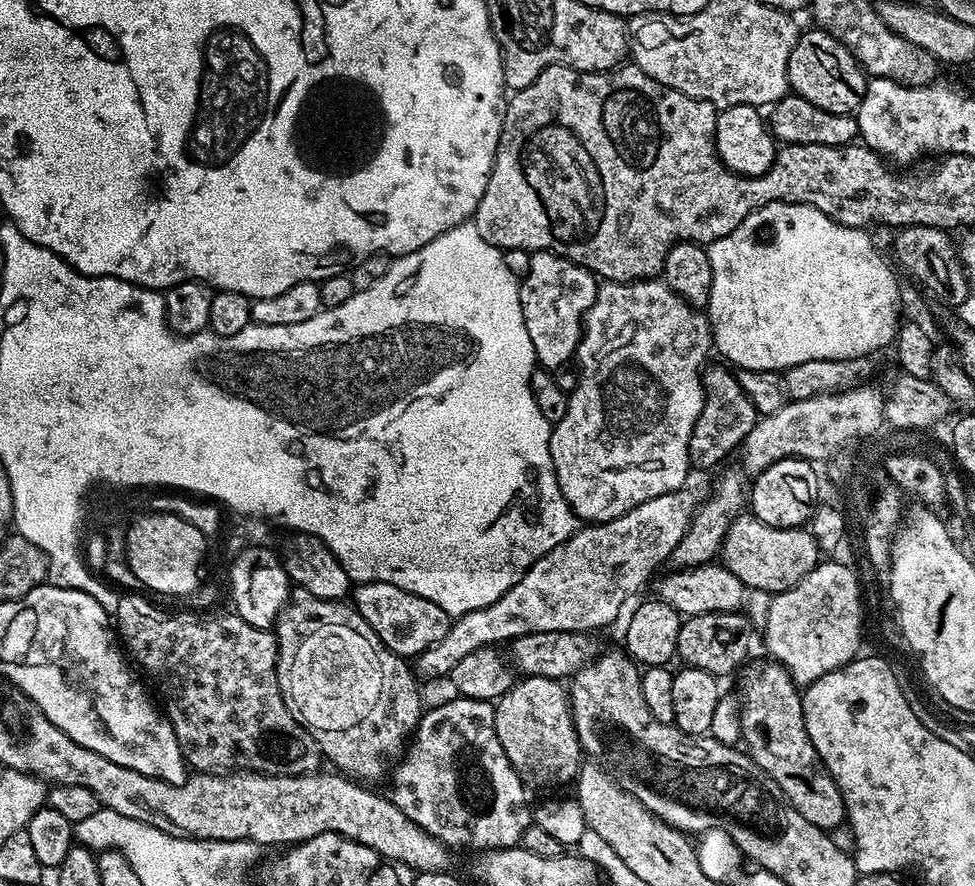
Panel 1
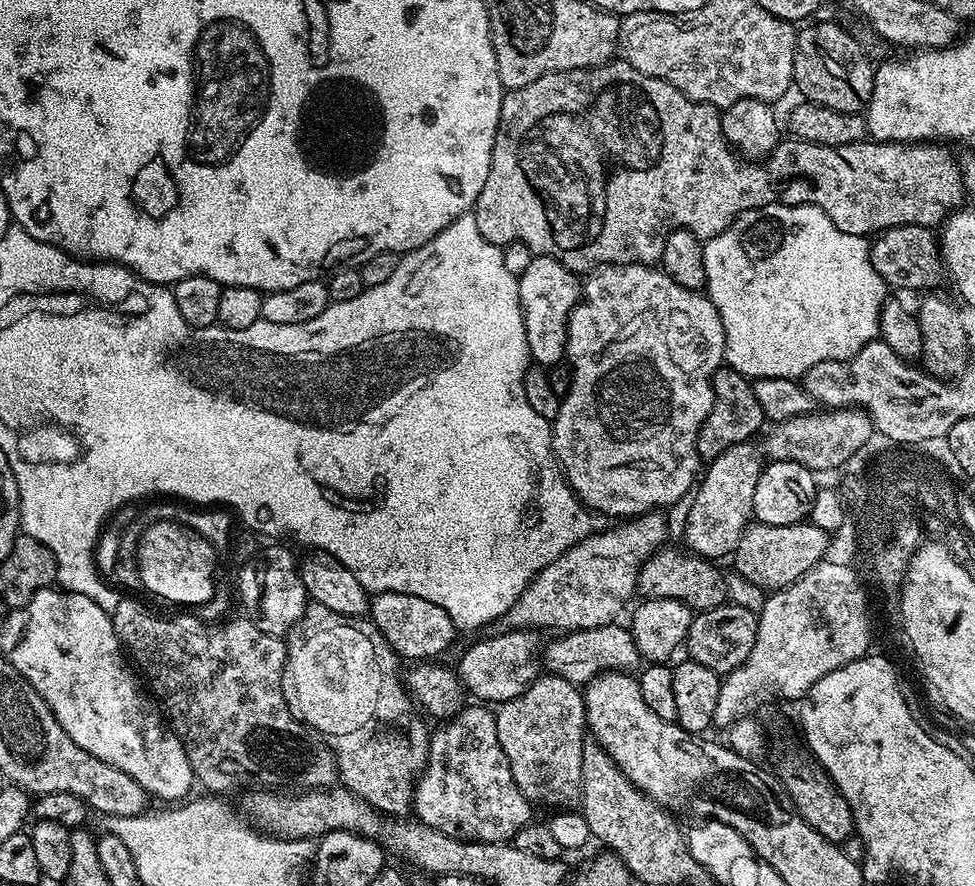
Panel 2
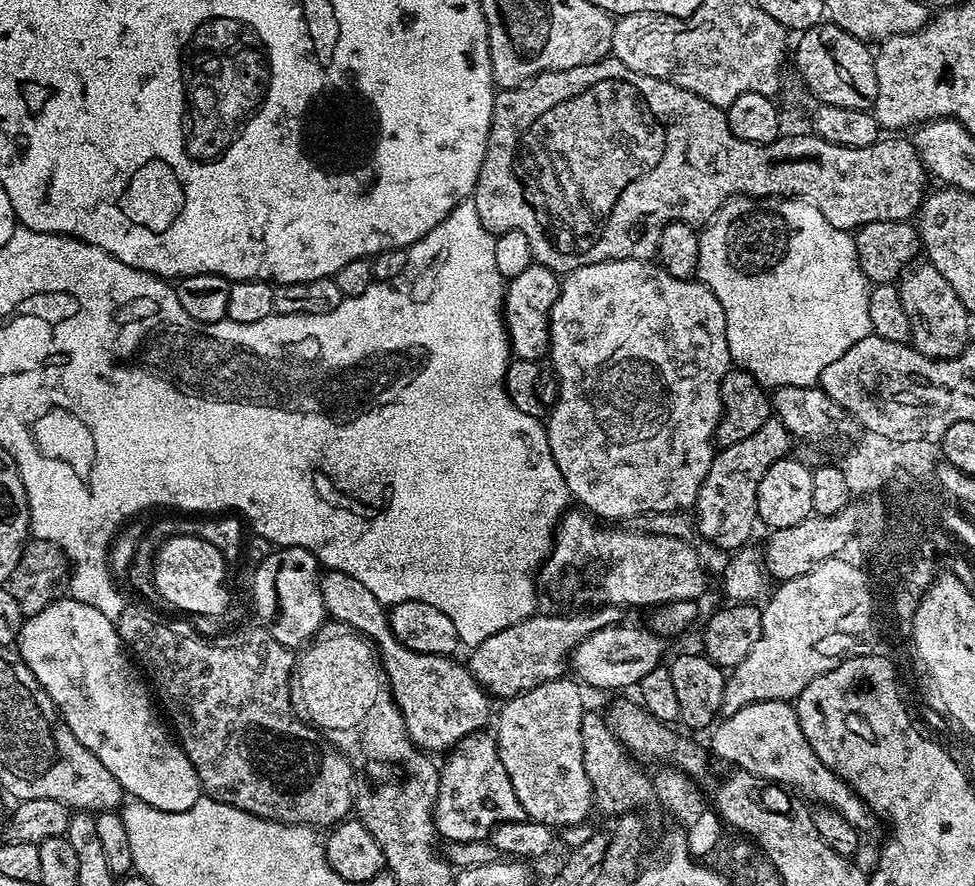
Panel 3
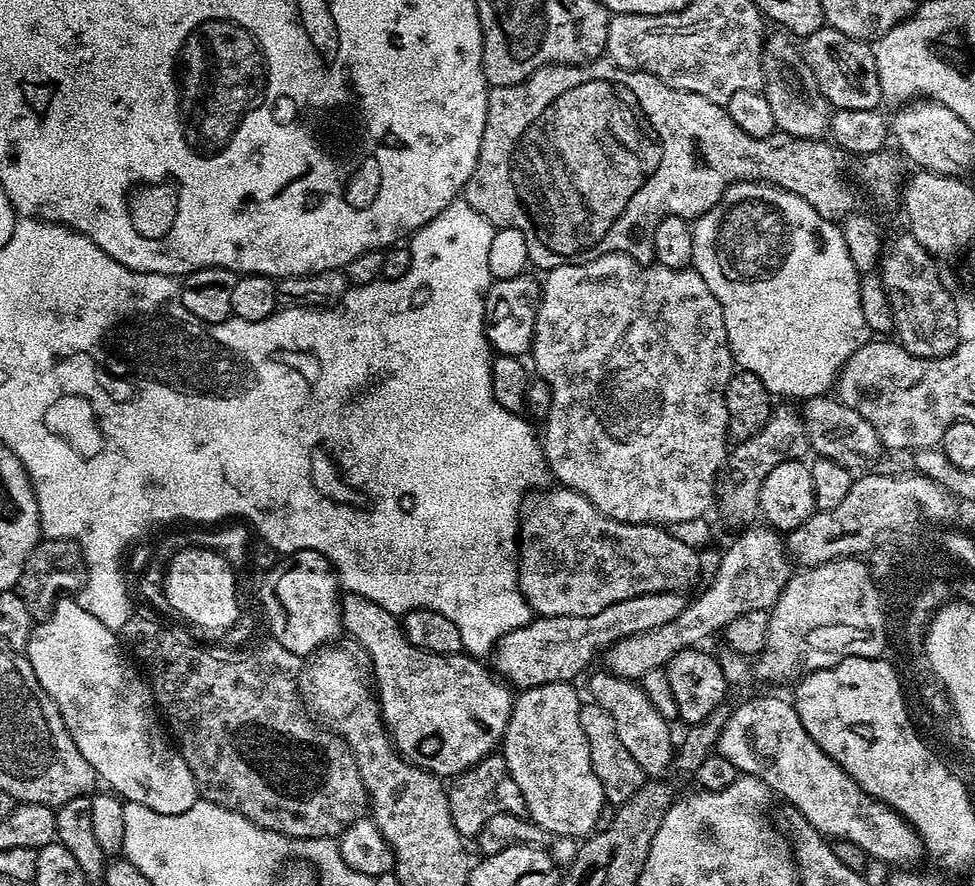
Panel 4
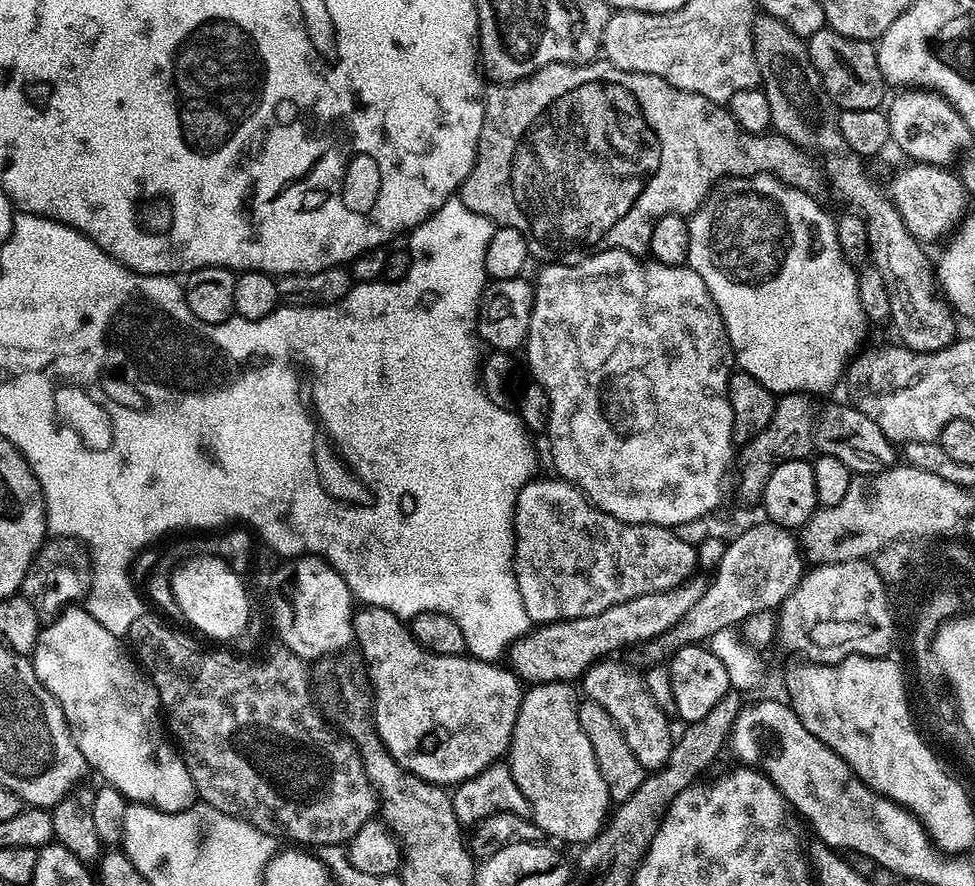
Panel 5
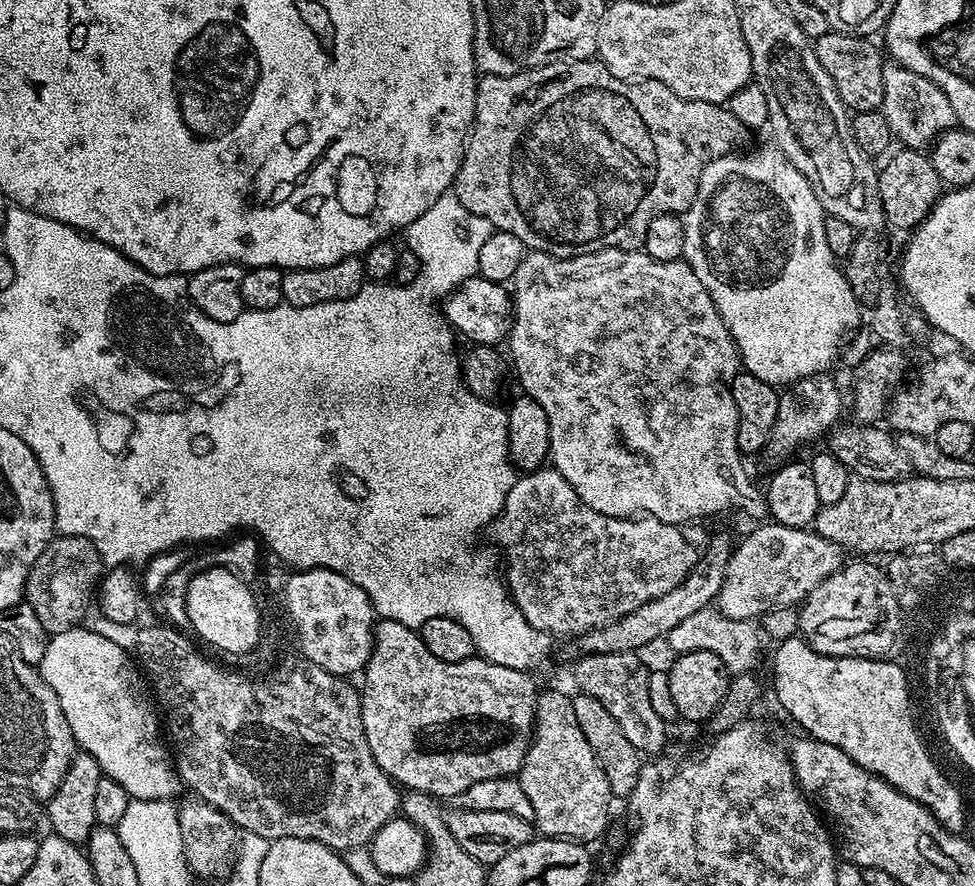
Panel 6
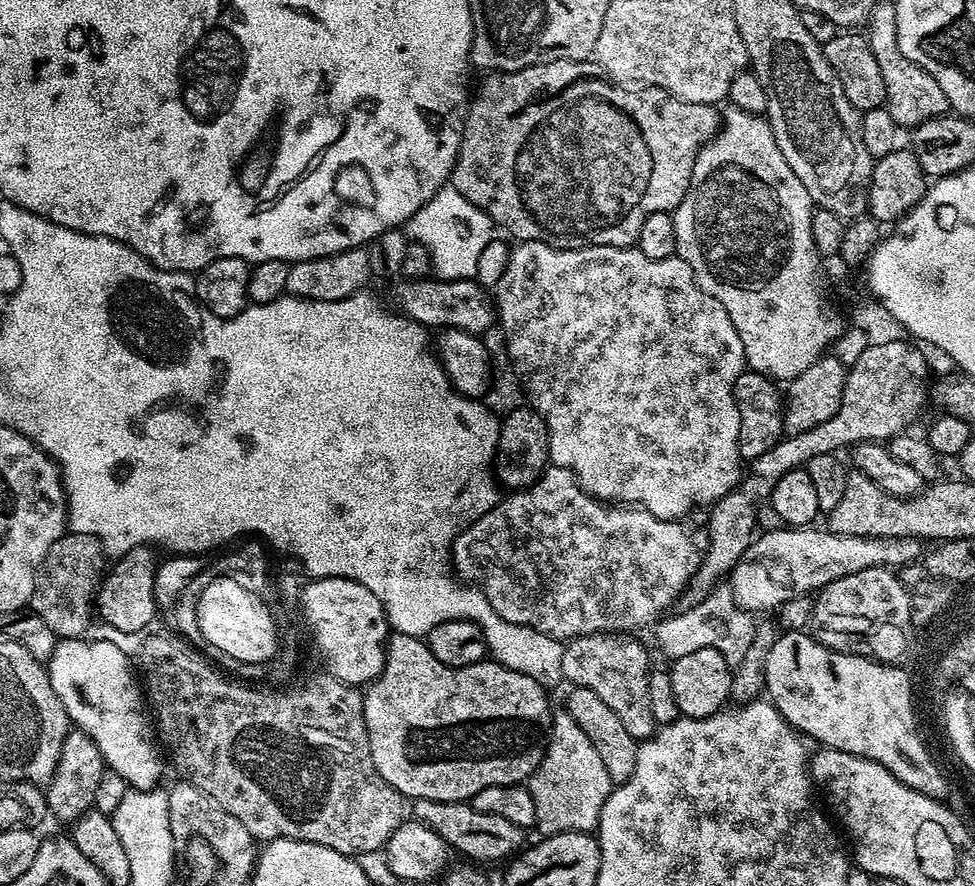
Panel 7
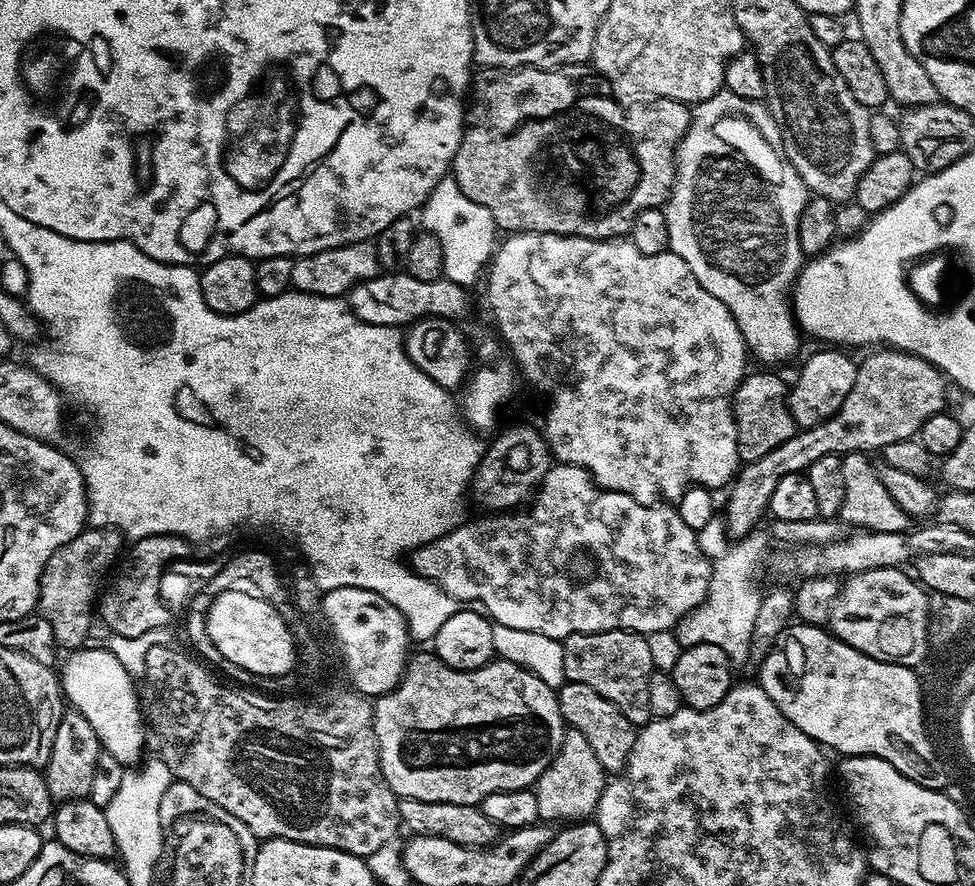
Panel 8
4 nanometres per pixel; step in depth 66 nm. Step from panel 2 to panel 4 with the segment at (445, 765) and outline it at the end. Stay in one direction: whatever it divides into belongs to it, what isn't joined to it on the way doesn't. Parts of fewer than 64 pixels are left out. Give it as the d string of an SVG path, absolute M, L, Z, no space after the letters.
M493 754L487 756L485 760L479 760L473 768L467 768L465 772L455 777L448 788L448 805L450 818L464 838L475 838L482 830L482 826L486 826L486 822L494 818L494 814L514 814L522 817L528 815L518 785L511 777L503 755L500 754Z

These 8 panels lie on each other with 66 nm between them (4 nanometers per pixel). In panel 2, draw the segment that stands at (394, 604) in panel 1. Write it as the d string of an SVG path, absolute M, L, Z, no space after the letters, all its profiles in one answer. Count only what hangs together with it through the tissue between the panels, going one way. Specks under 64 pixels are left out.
M378 592L370 600L370 620L383 636L383 643L395 652L397 657L408 662L428 662L440 655L458 636L458 630L442 610L442 606L434 606L434 602L426 602L426 598L418 598L414 594L398 594L397 592Z

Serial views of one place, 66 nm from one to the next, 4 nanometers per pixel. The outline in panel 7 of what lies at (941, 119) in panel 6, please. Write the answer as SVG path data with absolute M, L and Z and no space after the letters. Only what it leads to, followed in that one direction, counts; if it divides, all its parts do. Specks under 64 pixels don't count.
M877 3L866 25L866 39L870 50L874 50L874 58L878 58L878 66L882 70L882 82L886 82L886 107L890 110L890 118L898 122L901 130L911 130L922 122L945 115L949 111L950 105L946 94L942 94L942 86L938 86L938 82L934 82L934 78L930 78L926 70L910 62L910 58L906 58L906 54L898 50L895 3Z

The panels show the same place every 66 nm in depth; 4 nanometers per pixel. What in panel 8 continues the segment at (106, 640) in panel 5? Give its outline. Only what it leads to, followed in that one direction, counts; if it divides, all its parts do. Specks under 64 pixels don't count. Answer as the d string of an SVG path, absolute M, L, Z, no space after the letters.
M103 646L77 648L69 656L72 657L65 662L64 669L58 672L65 701L80 712L90 726L94 726L94 734L98 734L105 753L113 755L123 766L139 765L140 755L144 752L146 717L137 681L136 684L132 681L135 680L133 673L128 672L126 666L122 666L122 662Z

